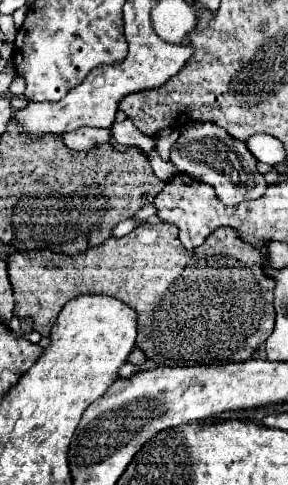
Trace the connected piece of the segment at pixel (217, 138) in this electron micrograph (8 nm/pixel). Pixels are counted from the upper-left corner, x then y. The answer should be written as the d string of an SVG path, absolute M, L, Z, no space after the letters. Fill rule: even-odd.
M193 122L181 130L177 142L171 148L171 162L179 172L215 186L217 198L227 206L235 206L241 200L259 198L267 188L263 174L257 170L257 158L247 148L247 142L233 140L233 136L229 136L221 126L213 122Z

